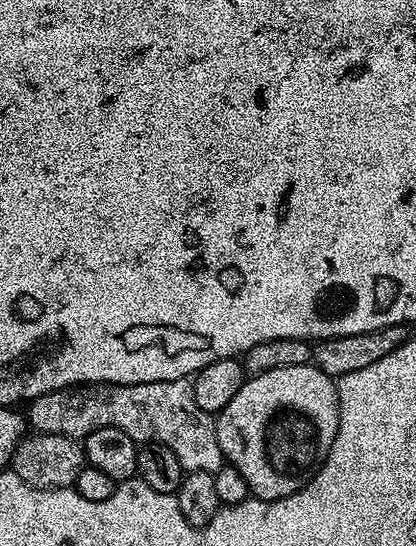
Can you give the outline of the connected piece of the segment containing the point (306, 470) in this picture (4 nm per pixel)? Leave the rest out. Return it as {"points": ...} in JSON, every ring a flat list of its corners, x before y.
{"points":[[312,363,274,367,274,371,249,376,244,385,238,387,238,395,234,395,234,399,230,399,215,418,218,447,222,447,225,462,233,465,238,475,246,479,249,494,263,501,282,499,294,495,316,474,334,443,340,422,336,381]]}

